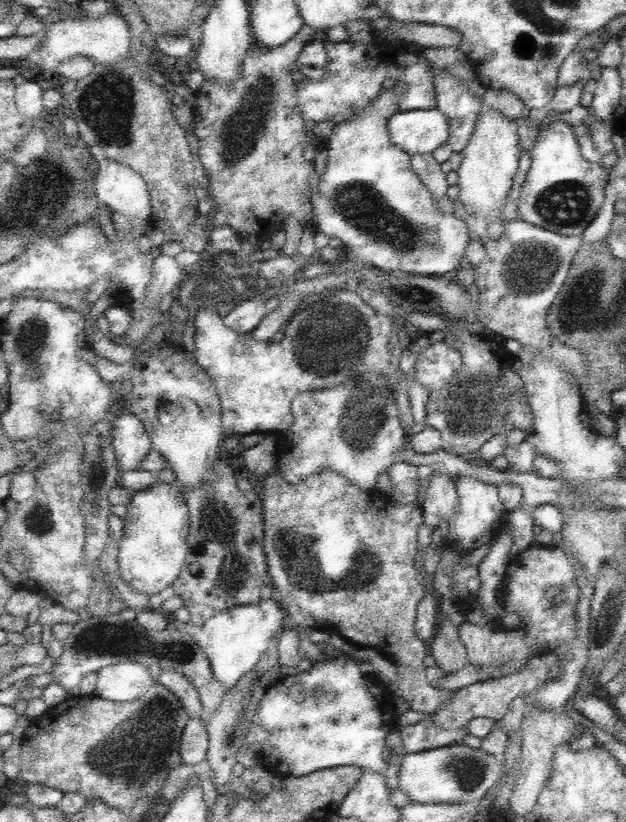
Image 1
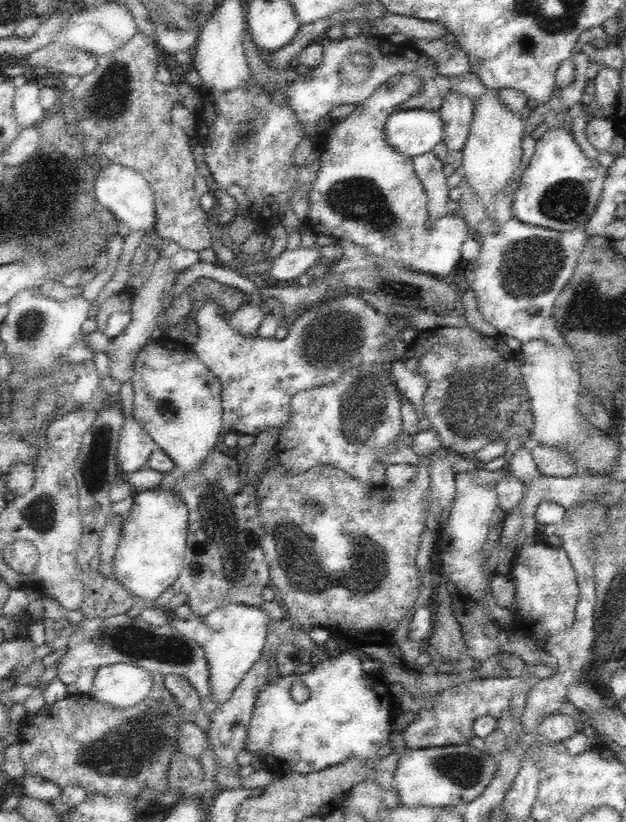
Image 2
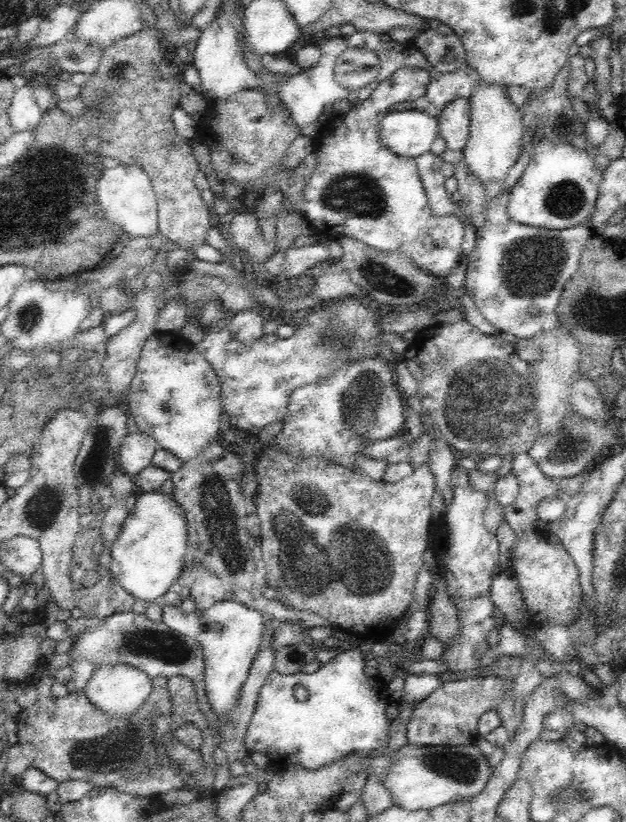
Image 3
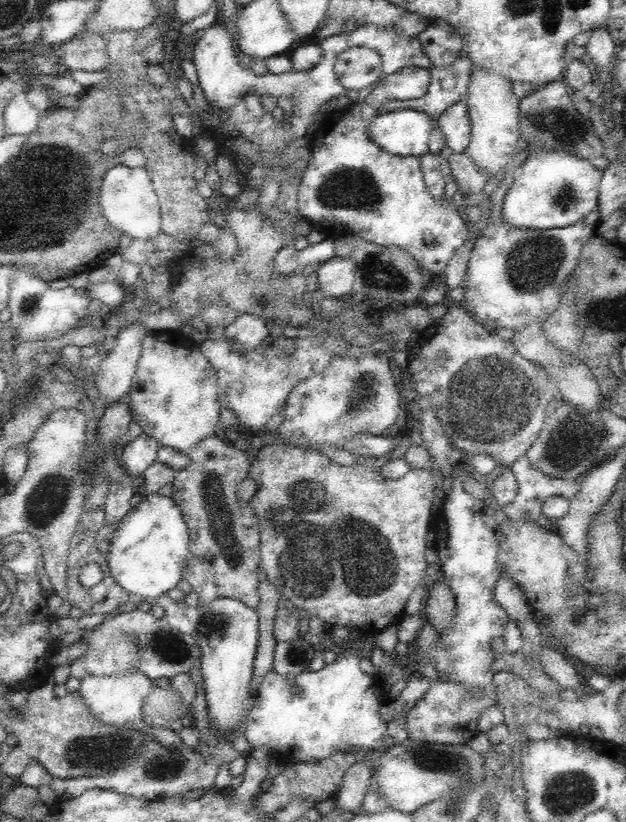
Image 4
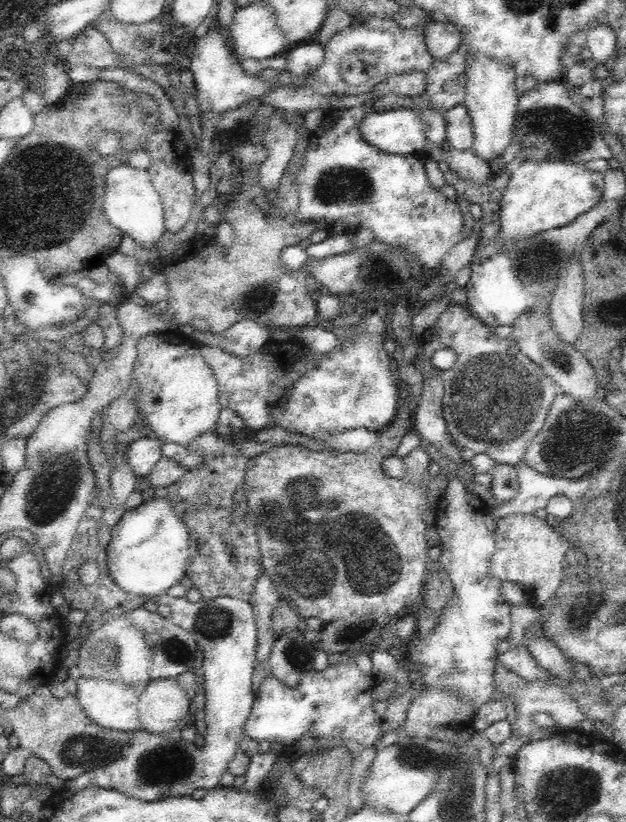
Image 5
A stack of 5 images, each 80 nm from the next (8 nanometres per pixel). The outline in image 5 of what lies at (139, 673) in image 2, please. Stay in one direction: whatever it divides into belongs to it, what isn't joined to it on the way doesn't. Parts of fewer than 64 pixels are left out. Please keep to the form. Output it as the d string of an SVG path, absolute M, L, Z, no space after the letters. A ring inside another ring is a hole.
M79 678L77 680L78 690L77 698L87 717L95 723L102 726L103 729L110 730L143 730L140 720L137 719L137 705L140 694L143 692L143 686L136 688L127 688L124 683L110 682L106 679Z

